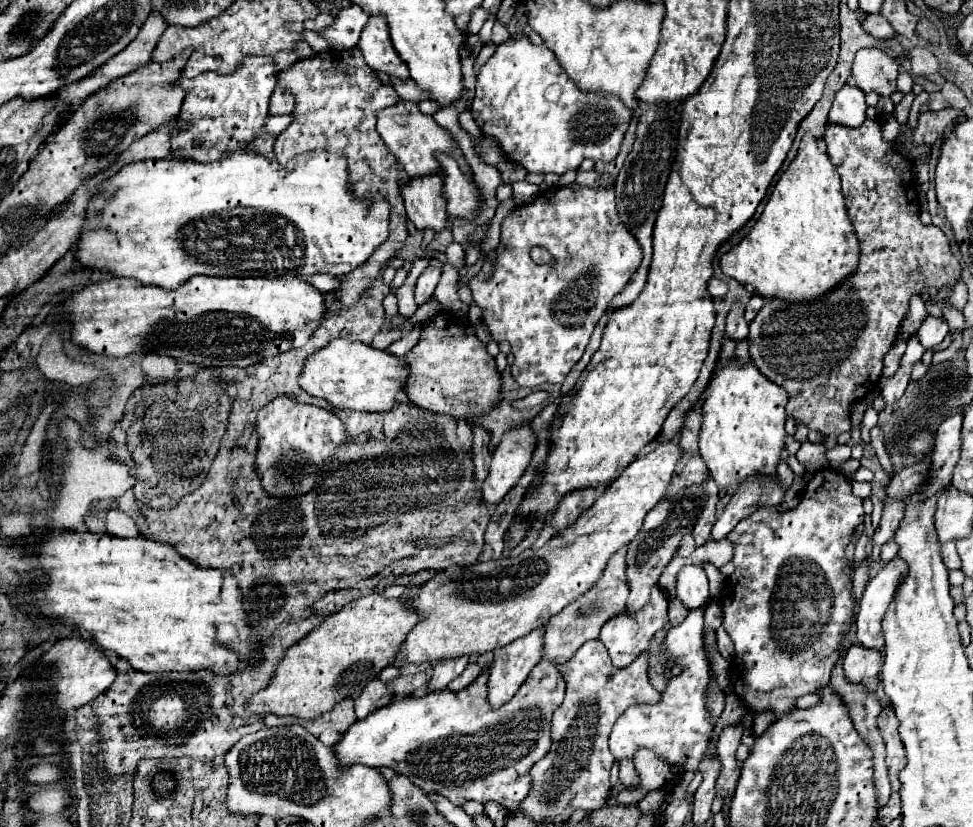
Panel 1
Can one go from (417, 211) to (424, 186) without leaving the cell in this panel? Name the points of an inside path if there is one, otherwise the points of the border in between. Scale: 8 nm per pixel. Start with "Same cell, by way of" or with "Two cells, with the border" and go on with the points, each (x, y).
Same cell, by way of (424, 208)

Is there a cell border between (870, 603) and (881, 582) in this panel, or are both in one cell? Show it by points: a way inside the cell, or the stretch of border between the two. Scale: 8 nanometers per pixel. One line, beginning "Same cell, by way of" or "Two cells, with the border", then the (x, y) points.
Same cell, by way of (873, 592)

